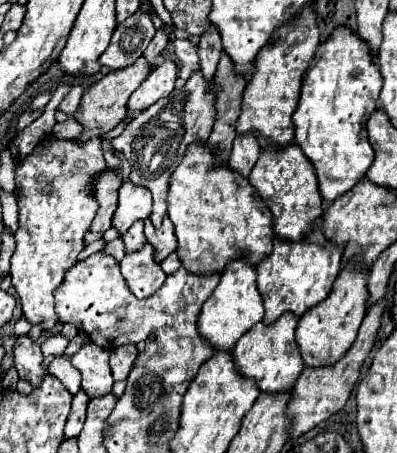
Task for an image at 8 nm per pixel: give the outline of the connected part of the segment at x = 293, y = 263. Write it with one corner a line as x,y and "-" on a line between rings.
315,228
301,242
285,242
275,238
271,256
257,266
257,290
265,306
263,324
273,324
283,312
303,316
307,310
321,304
329,296
331,286
341,270
341,254
343,248
329,244
319,228

